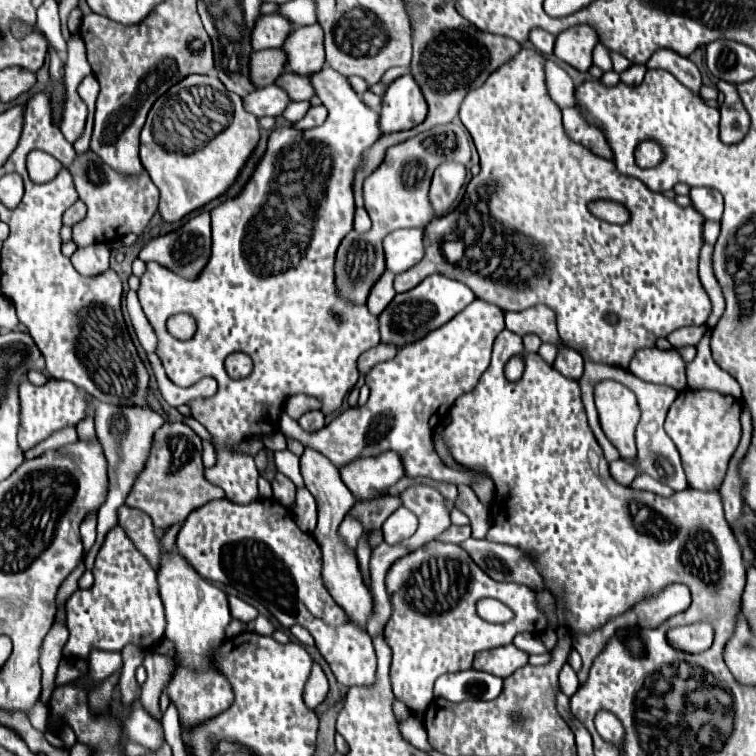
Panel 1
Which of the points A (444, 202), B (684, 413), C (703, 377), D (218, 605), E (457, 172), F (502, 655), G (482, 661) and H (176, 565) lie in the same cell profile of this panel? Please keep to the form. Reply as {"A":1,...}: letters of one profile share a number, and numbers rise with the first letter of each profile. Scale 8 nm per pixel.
{"A":1,"B":2,"C":3,"D":4,"E":1,"F":5,"G":5,"H":4}

